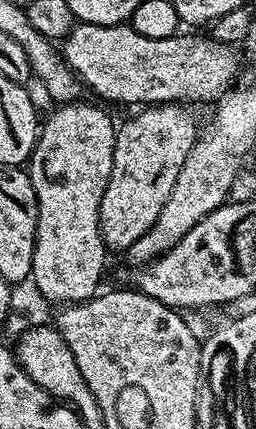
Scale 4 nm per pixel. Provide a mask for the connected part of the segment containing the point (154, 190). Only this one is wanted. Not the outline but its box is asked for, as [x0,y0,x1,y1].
[100,102,198,250]

